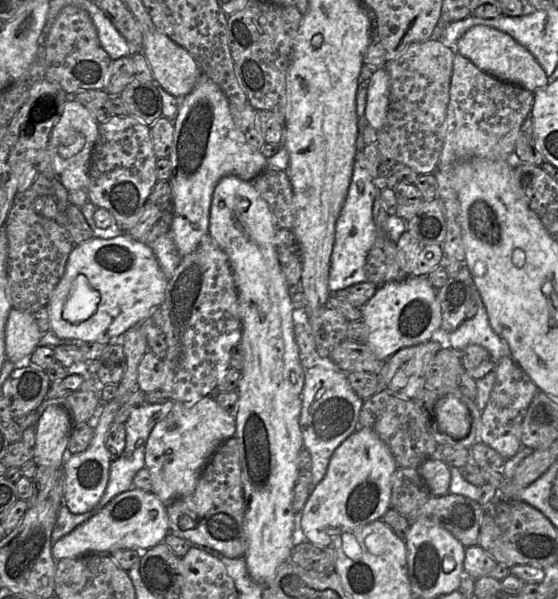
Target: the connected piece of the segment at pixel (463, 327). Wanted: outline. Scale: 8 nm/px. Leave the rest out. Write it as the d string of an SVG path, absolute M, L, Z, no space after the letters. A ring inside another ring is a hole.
M465 263L461 266L458 277L470 287L472 299L478 304L478 312L475 317L464 320L455 331L448 334L449 347L455 351L462 351L468 345L479 345L488 350L496 362L510 355L508 344L495 332L489 322L482 296Z

